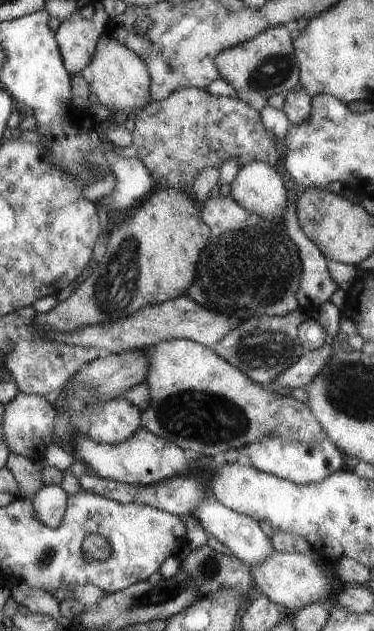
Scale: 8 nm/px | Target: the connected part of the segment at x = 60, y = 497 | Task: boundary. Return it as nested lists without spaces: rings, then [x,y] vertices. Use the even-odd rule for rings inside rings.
[[[41,485],[29,498],[35,518],[49,528],[59,526],[65,514],[66,495],[60,485]]]

